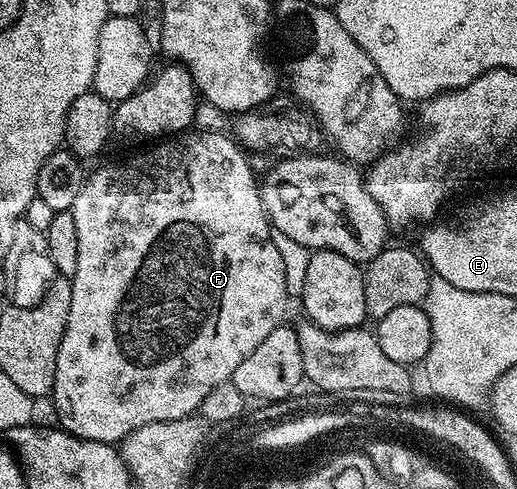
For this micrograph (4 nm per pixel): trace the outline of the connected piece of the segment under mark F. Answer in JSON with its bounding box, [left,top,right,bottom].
[50,130,290,446]

